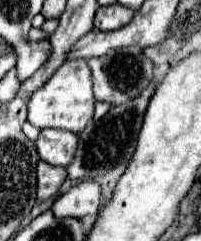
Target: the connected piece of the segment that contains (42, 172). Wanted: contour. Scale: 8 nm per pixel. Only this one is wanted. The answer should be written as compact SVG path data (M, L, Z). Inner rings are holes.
M39 160L37 164L37 200L43 202L51 196L57 196L65 178L67 178L65 168L49 166L47 162Z

